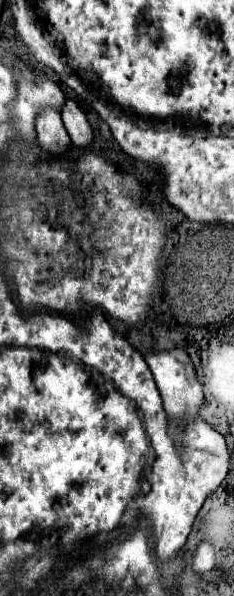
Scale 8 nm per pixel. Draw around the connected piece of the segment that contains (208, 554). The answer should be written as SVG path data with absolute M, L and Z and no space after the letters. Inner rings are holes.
M208 541L200 543L198 549L196 549L196 555L194 555L192 569L196 573L204 573L204 571L214 569L214 565L216 565L216 551L214 551L214 547Z

